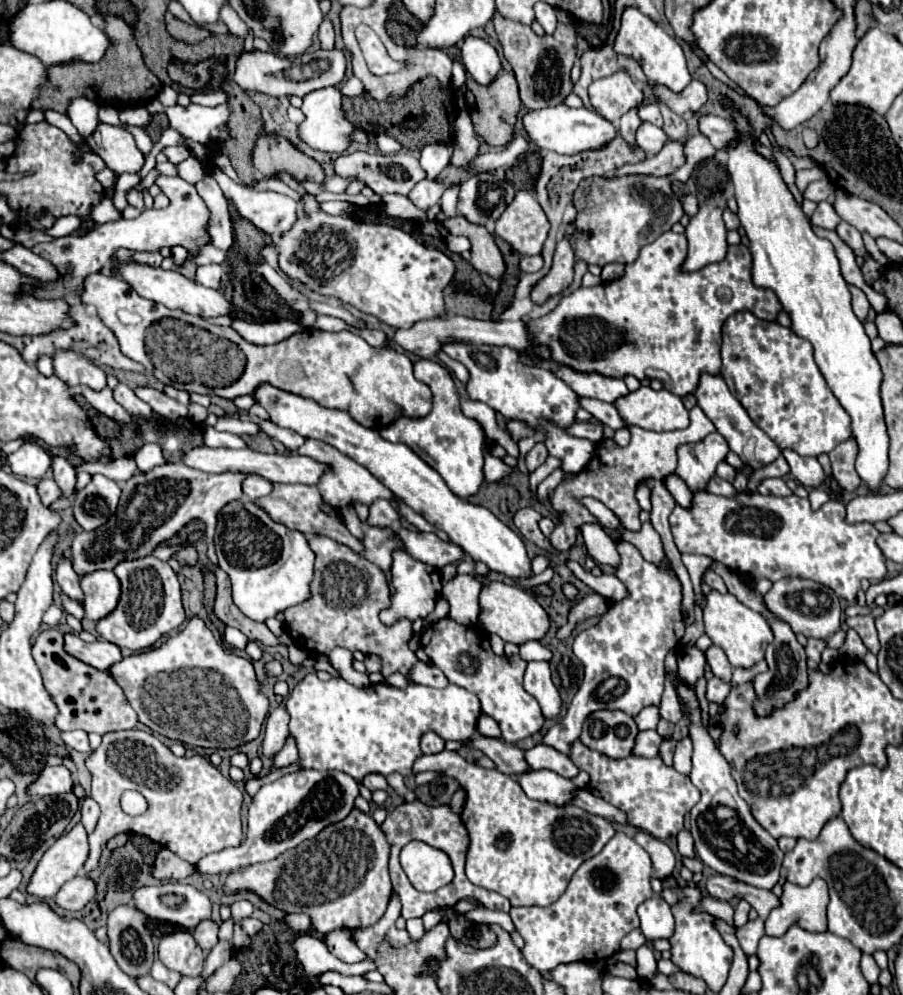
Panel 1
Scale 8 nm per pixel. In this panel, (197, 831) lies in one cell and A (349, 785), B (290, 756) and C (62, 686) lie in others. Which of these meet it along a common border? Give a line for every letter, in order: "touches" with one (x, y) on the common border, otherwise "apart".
A: touches (223, 849)
B: apart
C: touches (118, 730)

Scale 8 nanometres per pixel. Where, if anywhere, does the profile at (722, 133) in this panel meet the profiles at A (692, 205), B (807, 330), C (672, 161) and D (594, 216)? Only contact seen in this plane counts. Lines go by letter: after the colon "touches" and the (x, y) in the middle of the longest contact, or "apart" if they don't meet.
A: apart
B: touches (735, 130)
C: apart
D: touches (708, 139)

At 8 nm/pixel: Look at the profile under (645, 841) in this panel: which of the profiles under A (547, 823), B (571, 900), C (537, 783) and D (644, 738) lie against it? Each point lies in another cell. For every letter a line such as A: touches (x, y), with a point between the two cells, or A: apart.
A: apart
B: touches (645, 852)
C: apart
D: apart

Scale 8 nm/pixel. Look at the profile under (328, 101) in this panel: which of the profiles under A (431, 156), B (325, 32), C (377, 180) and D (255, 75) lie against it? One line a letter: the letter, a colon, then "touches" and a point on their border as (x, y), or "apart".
A: apart
B: apart
C: touches (341, 153)
D: touches (321, 89)

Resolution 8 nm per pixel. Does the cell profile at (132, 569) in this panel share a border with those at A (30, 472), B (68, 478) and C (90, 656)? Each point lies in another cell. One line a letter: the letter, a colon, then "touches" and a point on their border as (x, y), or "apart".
A: apart
B: apart
C: touches (109, 641)

